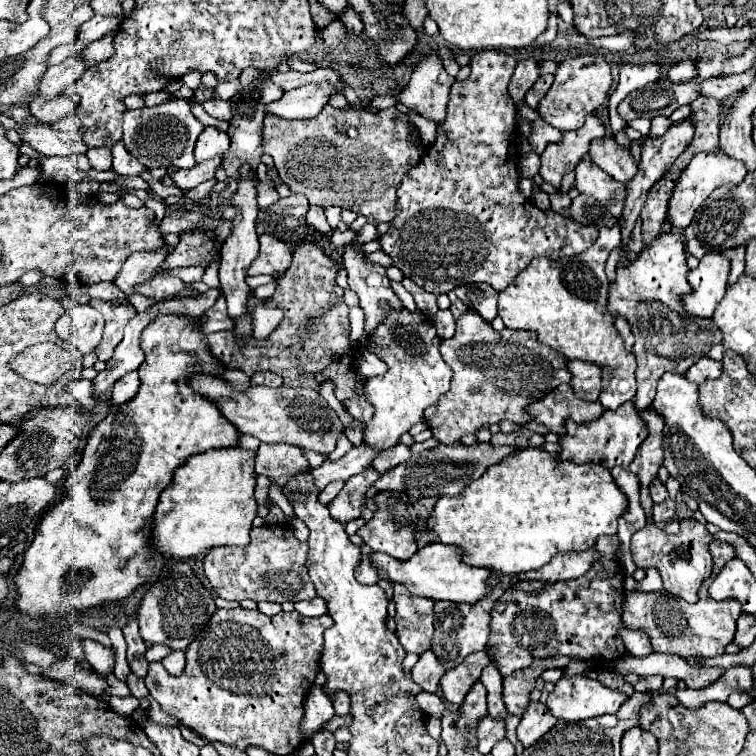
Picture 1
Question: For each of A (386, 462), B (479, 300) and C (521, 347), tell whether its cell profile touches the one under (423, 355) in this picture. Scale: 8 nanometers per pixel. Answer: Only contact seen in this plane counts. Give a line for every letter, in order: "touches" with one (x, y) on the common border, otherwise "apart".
A: touches (390, 447)
B: apart
C: touches (450, 380)

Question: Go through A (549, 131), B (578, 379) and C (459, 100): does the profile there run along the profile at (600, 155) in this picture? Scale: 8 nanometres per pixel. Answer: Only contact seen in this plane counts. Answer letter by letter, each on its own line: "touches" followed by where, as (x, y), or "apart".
A: apart
B: apart
C: apart

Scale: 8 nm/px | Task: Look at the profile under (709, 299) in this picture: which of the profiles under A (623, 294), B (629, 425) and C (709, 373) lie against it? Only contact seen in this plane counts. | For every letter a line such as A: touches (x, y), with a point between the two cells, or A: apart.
A: touches (687, 294)
B: apart
C: apart

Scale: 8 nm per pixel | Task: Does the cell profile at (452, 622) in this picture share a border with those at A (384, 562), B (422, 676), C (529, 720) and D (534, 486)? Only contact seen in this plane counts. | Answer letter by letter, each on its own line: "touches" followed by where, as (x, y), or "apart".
A: touches (461, 602)
B: touches (438, 659)
C: apart
D: touches (509, 574)

